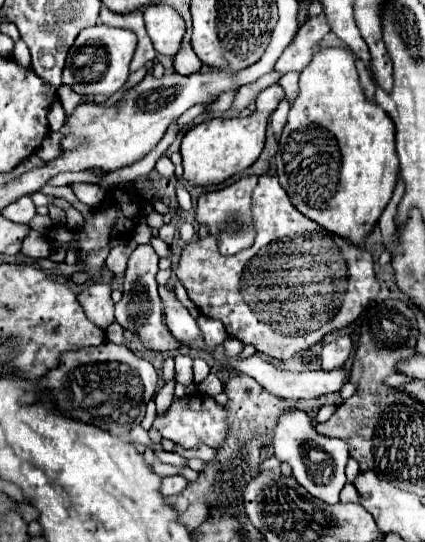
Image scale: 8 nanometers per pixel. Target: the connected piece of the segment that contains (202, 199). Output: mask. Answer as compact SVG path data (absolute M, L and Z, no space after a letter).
M243 176L239 182L225 186L221 190L213 190L213 192L205 192L199 196L197 202L197 212L195 218L199 224L207 224L209 232L215 234L219 238L219 248L221 254L229 256L229 254L237 254L239 250L243 250L245 246L249 246L253 242L253 224L251 224L251 190L257 184L257 176Z

